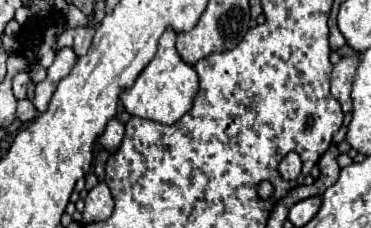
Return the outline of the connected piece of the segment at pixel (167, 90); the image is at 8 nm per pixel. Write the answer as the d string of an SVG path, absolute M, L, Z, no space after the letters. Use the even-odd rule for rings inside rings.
M166 30L158 42L158 52L152 58L152 62L140 72L134 86L120 96L130 116L154 120L160 124L174 124L192 108L198 92L198 74L192 66L182 62L174 42L176 42L176 34L172 30Z

